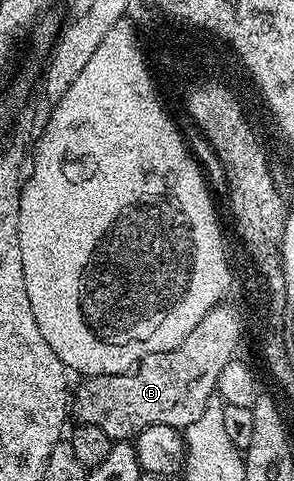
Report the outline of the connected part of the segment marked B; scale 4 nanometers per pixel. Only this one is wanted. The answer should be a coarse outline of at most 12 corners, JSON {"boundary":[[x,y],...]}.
{"boundary":[[208,310],[180,346],[83,379],[72,412],[126,442],[185,430],[238,334]]}

